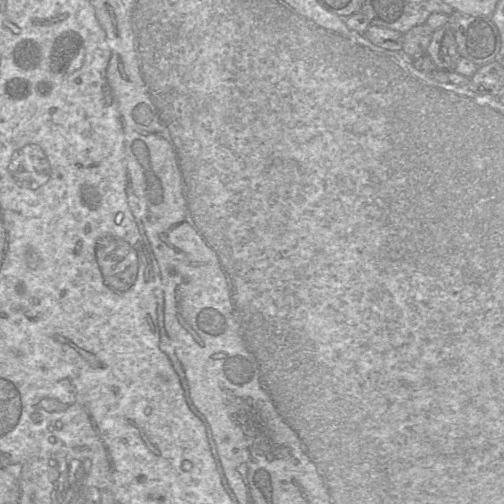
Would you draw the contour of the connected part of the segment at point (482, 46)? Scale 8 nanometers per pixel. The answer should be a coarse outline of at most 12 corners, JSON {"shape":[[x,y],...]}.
{"shape":[[448,16],[459,54],[478,67],[496,60],[490,17]]}

